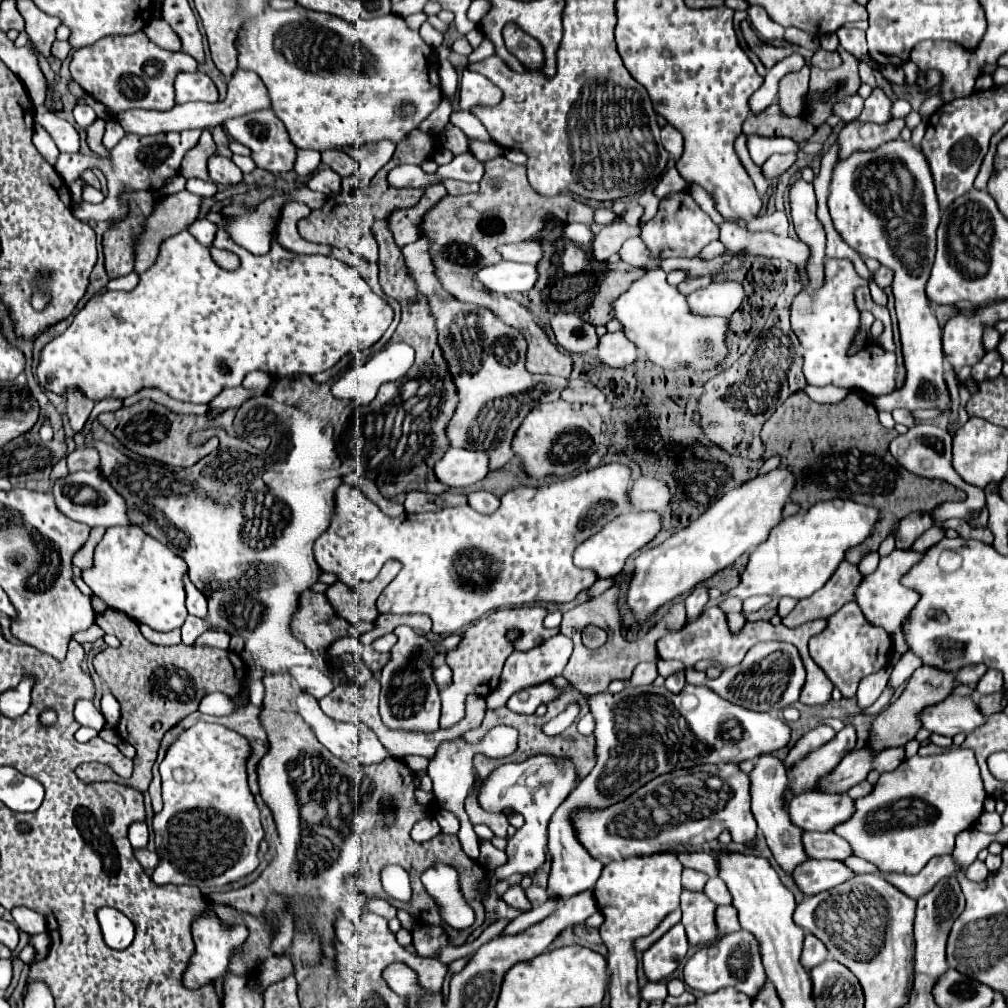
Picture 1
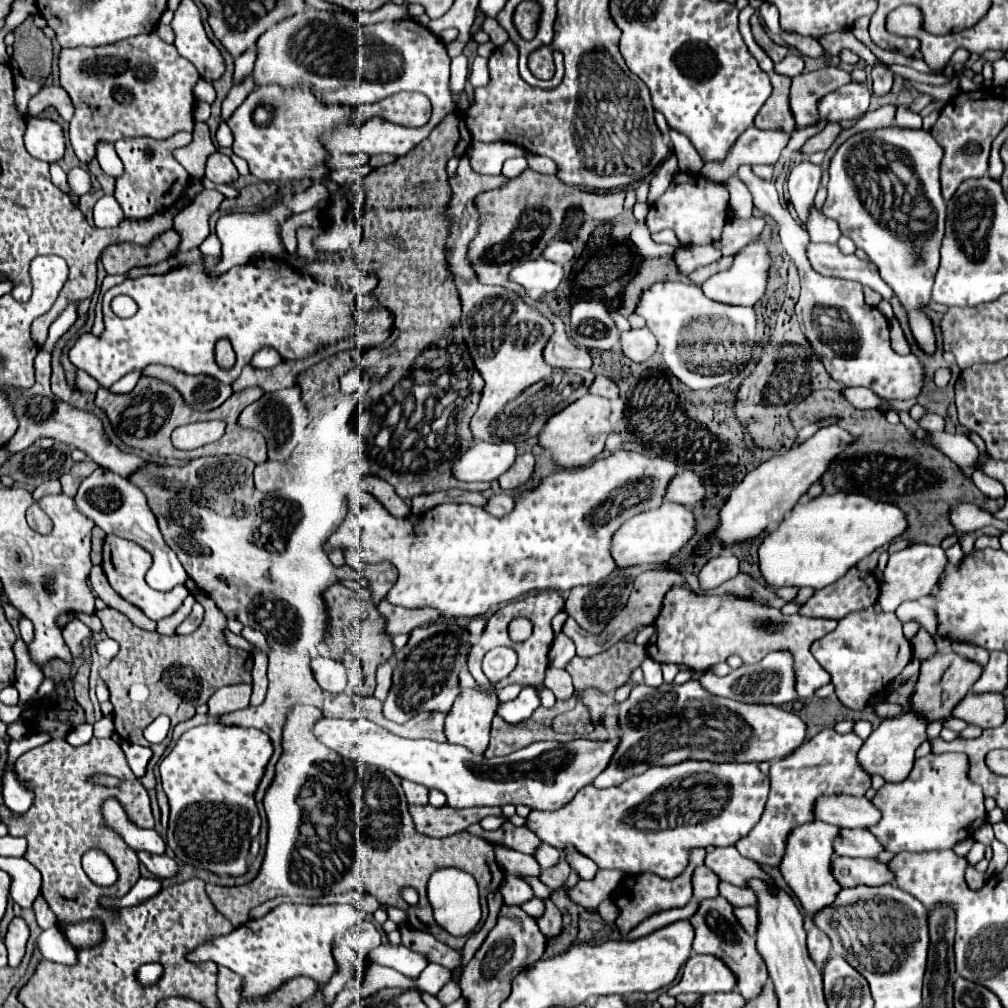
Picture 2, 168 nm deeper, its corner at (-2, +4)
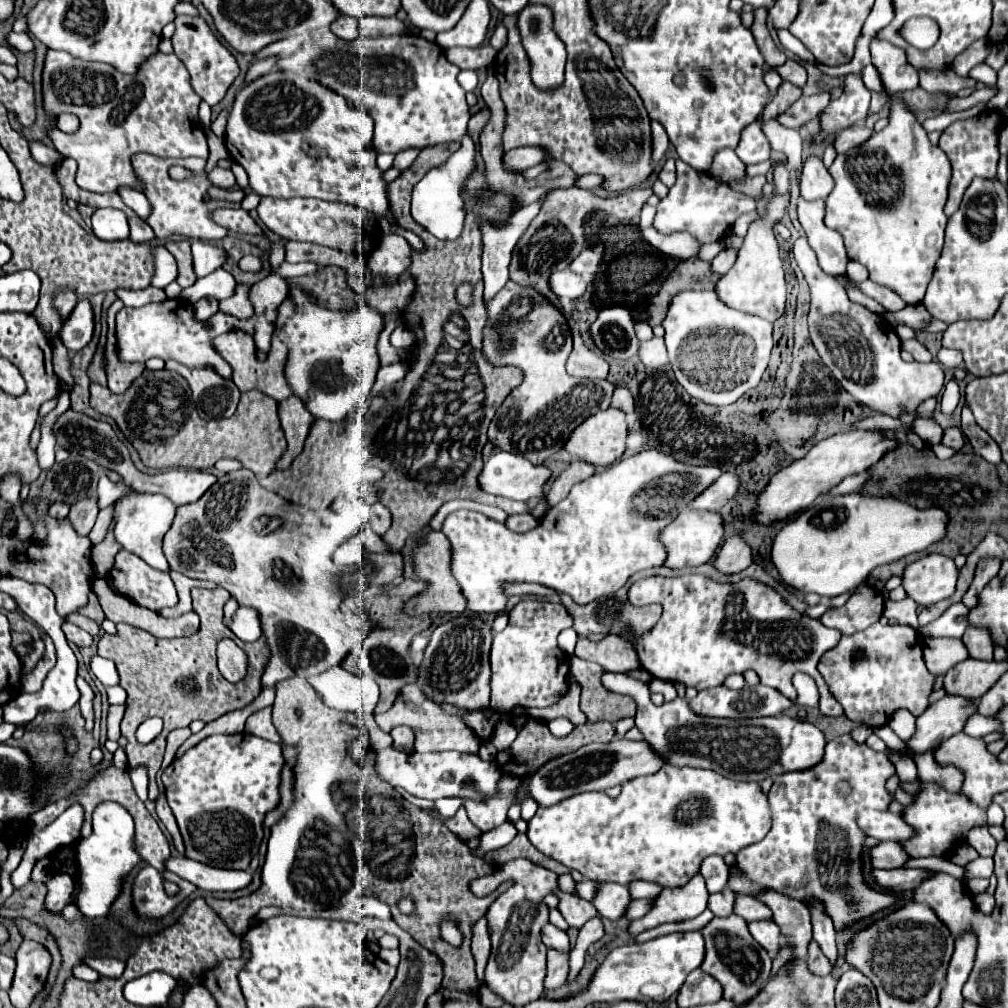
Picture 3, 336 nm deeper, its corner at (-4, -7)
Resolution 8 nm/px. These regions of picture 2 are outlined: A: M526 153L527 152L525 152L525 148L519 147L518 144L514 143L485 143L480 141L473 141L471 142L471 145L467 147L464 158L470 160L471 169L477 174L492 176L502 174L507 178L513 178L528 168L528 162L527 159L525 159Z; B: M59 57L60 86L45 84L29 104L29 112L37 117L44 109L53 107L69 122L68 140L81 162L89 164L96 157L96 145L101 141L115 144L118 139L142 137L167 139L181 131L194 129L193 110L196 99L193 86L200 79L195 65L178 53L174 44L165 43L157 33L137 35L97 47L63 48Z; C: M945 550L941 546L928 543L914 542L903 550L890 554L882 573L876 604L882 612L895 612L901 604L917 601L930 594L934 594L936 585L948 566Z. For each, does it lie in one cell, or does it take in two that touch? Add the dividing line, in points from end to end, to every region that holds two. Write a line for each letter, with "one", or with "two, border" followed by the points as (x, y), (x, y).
A: two, border (524, 156), (507, 158), (501, 165), (501, 173)
B: two, border (60, 85), (68, 95), (73, 106), (73, 115), (69, 122)
C: one

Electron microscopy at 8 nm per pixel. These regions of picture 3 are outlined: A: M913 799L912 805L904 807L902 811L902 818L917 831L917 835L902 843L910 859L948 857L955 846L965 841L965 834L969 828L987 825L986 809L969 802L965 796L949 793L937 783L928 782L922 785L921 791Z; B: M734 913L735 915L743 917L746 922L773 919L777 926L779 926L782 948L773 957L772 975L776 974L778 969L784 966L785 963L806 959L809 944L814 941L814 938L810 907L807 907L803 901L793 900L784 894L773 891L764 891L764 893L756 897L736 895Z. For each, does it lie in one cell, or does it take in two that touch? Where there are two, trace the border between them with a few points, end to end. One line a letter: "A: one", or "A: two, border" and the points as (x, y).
A: one
B: two, border (756, 896), (771, 911), (772, 918)

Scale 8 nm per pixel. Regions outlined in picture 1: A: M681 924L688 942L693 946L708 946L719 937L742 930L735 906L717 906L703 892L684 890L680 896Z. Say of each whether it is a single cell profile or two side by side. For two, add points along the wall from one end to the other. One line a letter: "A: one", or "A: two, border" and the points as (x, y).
A: two, border (718, 906), (715, 909), (715, 921), (719, 936)

